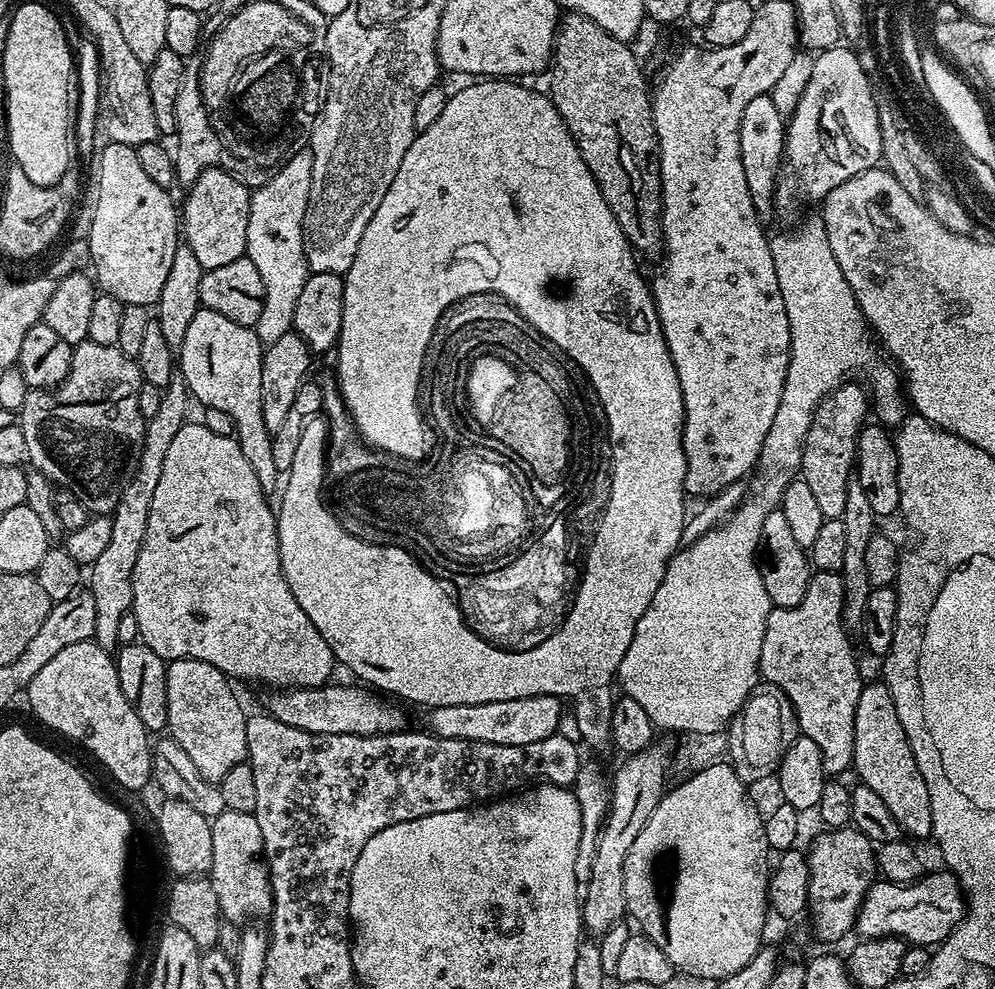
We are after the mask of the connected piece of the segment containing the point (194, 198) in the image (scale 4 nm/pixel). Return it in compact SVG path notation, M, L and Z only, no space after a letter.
M205 168L202 174L187 189L188 197L182 204L182 240L190 250L194 250L194 258L205 268L217 268L234 262L234 258L242 258L246 255L246 226L250 218L250 202L252 192L248 185L239 177L225 172L222 168Z

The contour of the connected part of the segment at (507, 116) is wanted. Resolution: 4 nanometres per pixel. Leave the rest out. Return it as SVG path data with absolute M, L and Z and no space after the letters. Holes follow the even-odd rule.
M480 78L480 79L477 79L477 80L476 80L476 81L475 81L475 82L468 82L468 85L466 85L466 86L465 86L465 88L460 88L460 89L458 89L458 90L457 90L457 92L456 92L456 93L455 93L455 92L454 92L454 91L453 91L453 92L452 92L452 93L451 93L451 95L449 95L449 98L448 98L448 101L447 101L447 102L446 102L446 106L445 106L445 108L443 108L443 110L442 110L442 114L441 114L441 116L440 116L440 117L438 117L438 118L437 118L437 120L436 120L436 121L434 121L434 123L432 123L432 124L431 124L431 126L426 126L426 130L422 130L422 131L421 131L421 132L417 132L417 134L416 134L416 137L415 137L415 138L414 138L414 142L410 142L410 150L406 150L406 158L402 158L402 166L398 166L398 174L394 174L394 182L390 182L390 190L386 190L386 198L382 198L382 202L381 202L381 204L379 204L379 205L378 205L378 210L374 210L374 218L370 218L370 226L366 226L366 230L365 230L365 231L364 231L364 233L362 233L362 242L358 242L358 254L354 254L354 262L350 262L350 270L349 270L349 271L348 271L348 272L345 272L345 273L344 273L344 275L343 275L343 278L344 278L344 309L343 309L343 310L342 310L342 326L341 326L341 327L340 327L340 339L339 339L339 341L338 341L338 343L337 343L337 345L336 345L336 347L335 347L335 349L334 349L334 357L335 357L335 356L336 356L336 372L337 372L337 374L336 374L336 373L335 373L335 375L336 375L336 376L337 376L337 377L338 377L338 385L339 385L339 390L340 390L340 393L341 393L341 395L342 395L342 396L343 396L343 397L344 397L344 403L346 403L346 405L347 405L347 408L348 408L348 409L349 409L349 411L350 411L350 412L351 412L351 413L353 413L353 414L354 414L354 417L355 417L355 419L354 419L354 420L353 420L353 421L352 421L352 422L344 422L344 424L346 424L346 426L344 426L344 430L336 430L336 432L334 432L334 434L326 434L326 421L325 421L325 418L324 418L324 416L323 416L323 415L320 415L320 414L317 414L317 416L316 416L316 417L314 417L314 418L313 418L313 420L312 420L312 417L311 417L311 418L308 418L308 419L305 419L305 422L304 422L304 429L303 429L303 430L302 430L302 439L301 439L301 440L300 440L300 441L299 441L299 442L298 442L298 447L296 447L296 448L295 448L295 450L294 450L294 463L293 463L293 464L291 464L291 465L290 465L290 470L289 470L289 471L288 471L288 473L287 473L287 474L286 474L286 480L288 480L288 485L286 485L286 486L285 486L285 488L284 488L284 493L282 493L282 492L283 492L283 488L282 488L282 491L281 491L281 492L280 492L280 493L279 493L279 496L280 496L280 495L281 495L281 496L280 496L280 508L279 508L279 504L278 504L278 511L277 511L277 512L276 512L276 529L277 529L277 530L278 530L278 546L279 546L279 547L280 547L280 554L281 554L281 557L282 557L282 559L283 559L283 562L284 562L284 577L285 577L285 578L286 578L286 582L287 582L287 583L288 583L288 585L289 585L289 586L290 586L290 590L291 590L291 591L292 591L292 593L293 593L293 594L294 594L294 598L298 598L298 606L302 606L302 610L306 610L306 618L310 618L310 622L314 622L314 626L318 626L318 634L322 634L322 638L326 638L326 642L327 642L327 643L328 643L328 645L329 645L329 646L330 646L330 650L331 650L331 651L332 651L332 655L333 655L333 657L335 657L335 659L336 659L336 660L337 660L337 661L339 661L339 663L340 663L340 660L341 660L341 662L342 662L342 663L344 663L344 664L345 664L345 666L346 666L346 667L348 667L348 668L349 668L349 670L350 670L350 671L352 671L352 672L353 672L353 674L354 674L354 675L356 675L356 676L357 676L357 677L356 677L356 676L353 676L353 677L355 677L355 679L356 679L356 680L357 680L357 681L360 681L360 682L363 682L363 683L364 683L364 684L365 684L365 685L368 685L368 686L371 686L371 687L372 687L372 688L373 688L373 689L376 689L376 690L379 690L379 691L380 691L380 692L381 692L381 693L384 693L384 694L387 694L387 695L388 695L388 696L389 696L389 697L392 697L392 698L399 698L399 699L400 699L400 700L401 700L401 701L404 701L404 700L409 700L409 702L410 702L410 703L412 703L412 704L421 704L421 706L422 706L422 707L424 707L424 710L431 710L431 709L434 709L434 708L437 708L437 707L438 707L438 706L462 706L462 705L463 705L463 704L481 704L481 703L482 703L482 702L506 702L506 701L507 701L507 700L513 700L513 699L514 699L514 698L530 698L530 697L531 697L531 696L558 696L558 697L561 697L561 698L566 698L566 697L567 697L567 696L569 696L569 695L570 695L570 694L582 694L582 689L584 689L584 688L597 688L597 686L599 686L599 685L600 685L600 683L601 683L601 682L602 682L602 681L604 681L604 680L608 680L608 676L609 676L609 674L611 674L611 673L612 673L612 674L616 674L616 673L619 673L619 671L620 671L620 663L621 663L621 662L622 662L622 658L626 658L626 650L630 650L630 642L631 642L631 641L632 641L632 639L633 639L633 638L634 638L634 630L635 630L635 629L636 629L636 627L637 627L637 626L638 626L638 618L642 618L642 614L646 614L646 606L650 606L650 602L651 602L651 601L652 601L652 599L653 599L653 598L654 598L654 594L655 594L655 593L656 593L656 591L657 591L657 590L658 590L658 586L659 586L659 585L660 585L660 583L661 583L661 582L662 582L662 578L663 578L663 577L664 577L664 575L665 575L665 574L666 574L666 566L667 566L667 565L668 565L668 563L669 563L669 562L670 562L670 561L672 561L672 557L673 557L673 556L675 556L675 555L676 555L676 553L677 553L677 551L678 551L678 549L679 549L679 548L680 548L680 547L681 547L681 544L682 544L682 541L683 541L683 538L684 538L684 522L685 522L685 519L686 519L686 511L685 511L685 512L684 512L684 500L685 500L685 501L686 501L686 493L685 493L685 490L684 490L684 474L685 474L685 454L684 454L684 403L683 403L683 402L682 402L682 386L681 386L681 385L680 385L680 383L679 383L679 382L678 382L678 374L677 374L677 373L676 373L676 371L675 371L675 370L674 370L674 362L673 362L673 361L672 361L672 359L671 359L671 358L670 358L670 350L669 350L669 349L668 349L668 347L667 347L667 346L666 346L666 342L665 342L665 341L664 341L664 335L663 335L663 334L662 334L662 330L661 330L661 329L660 329L660 319L659 319L659 318L658 318L658 314L657 314L657 313L656 313L656 301L655 301L655 300L653 300L653 299L652 299L652 289L651 289L651 287L650 287L650 284L649 284L649 281L648 281L648 280L647 280L647 279L646 279L646 276L645 276L645 280L644 280L644 276L643 276L643 274L642 274L642 273L640 273L640 268L639 268L639 266L638 266L638 265L636 265L636 260L635 260L635 258L636 258L636 259L637 259L637 257L636 257L636 256L635 256L635 255L634 255L634 249L633 249L633 247L632 247L632 245L631 245L631 244L629 244L629 243L628 243L628 239L626 239L626 238L625 238L625 236L624 236L624 231L623 231L623 230L622 230L622 226L618 226L618 222L617 222L617 221L616 221L616 219L615 219L615 218L614 218L614 214L613 214L613 213L612 213L612 211L611 211L611 210L610 210L610 206L606 206L606 198L602 198L602 190L601 190L601 189L600 189L600 187L599 187L599 186L598 186L598 182L597 182L597 181L596 181L596 179L595 179L595 178L594 178L594 174L590 174L590 170L589 170L589 169L588 169L588 167L587 167L587 166L586 166L586 162L585 162L585 161L584 161L584 159L583 159L583 158L582 158L582 154L581 154L581 153L580 153L580 151L579 151L579 150L578 150L578 146L577 146L577 145L576 145L576 143L575 143L575 142L574 142L574 138L573 138L573 137L572 137L572 135L571 135L571 134L570 134L570 130L569 130L569 129L568 129L568 127L567 127L567 126L566 126L566 122L565 122L565 121L564 121L564 119L563 119L563 118L562 118L562 117L561 117L561 116L560 116L560 115L559 115L559 114L558 114L558 110L557 110L557 109L556 109L556 107L554 107L554 106L553 106L553 104L552 104L552 97L551 97L551 95L548 95L548 94L545 94L545 93L544 93L544 96L543 96L543 94L542 94L542 93L540 93L540 92L535 92L535 90L534 90L534 89L532 89L532 88L527 88L527 86L526 86L526 85L524 85L524 84L527 84L527 83L524 83L524 82L517 82L517 81L516 81L516 80L515 80L515 79L512 79L512 78ZM496 288L512 288L512 296L520 296L520 304L528 304L528 312L523 312L523 311L522 311L522 309L521 309L521 308L520 308L520 304L516 304L516 300L512 300L512 296L504 296L504 292L496 292ZM468 300L492 300L492 304L500 304L500 308L508 308L508 312L516 312L516 316L520 316L520 320L524 320L524 324L528 324L528 332L532 332L532 340L540 340L540 344L544 344L544 348L548 348L548 352L552 352L552 356L560 356L560 360L564 360L564 364L572 364L572 372L576 372L576 376L580 376L580 380L584 380L584 388L588 388L588 392L592 392L592 400L596 400L596 408L600 408L600 428L604 428L604 472L600 472L600 476L604 476L604 480L600 480L600 488L596 488L596 492L592 492L592 488L584 488L584 492L580 492L580 496L572 496L572 504L568 504L568 508L564 508L564 512L560 512L560 528L564 528L564 575L566 575L566 588L560 588L560 596L556 596L556 600L544 600L544 604L540 604L540 600L536 600L536 604L528 604L528 608L524 608L524 612L520 612L520 616L512 616L512 624L516 624L516 623L519 623L519 624L528 624L528 628L532 628L532 632L536 632L536 636L532 636L532 644L524 644L524 632L520 632L520 636L516 636L516 628L512 628L512 632L508 632L508 636L488 636L488 632L484 632L484 628L480 628L480 624L488 624L488 616L480 616L480 604L476 604L476 600L480 600L480 596L468 596L468 592L464 592L464 588L460 588L460 584L456 584L456 580L452 580L452 576L444 576L444 572L436 572L436 568L432 568L432 564L428 564L428 560L424 560L424 556L420 556L420 552L416 552L416 548L408 548L408 544L412 544L412 540L420 540L420 528L424 528L424 544L428 544L428 480L424 480L424 468L432 468L432 464L436 464L436 456L444 456L444 440L447 440L447 436L440 436L440 433L439 433L439 432L438 432L438 423L439 423L439 419L440 419L440 408L436 408L436 404L440 404L440 388L432 388L432 376L428 376L428 360L432 360L432 348L436 348L436 336L440 336L440 328L444 328L444 320L452 320L452 312L460 312L460 308L464 308L464 304L468 304ZM544 328L552 328L552 336L560 336L560 340L552 340L552 336L547 336L547 334L546 334L546 333L544 333ZM582 560L584 560L584 577L582 577L582 578L581 578L581 580L580 580L580 578L579 578L579 575L580 575L580 574L581 574L581 572L582 572L582 568L581 568L581 566L580 566L580 565L578 565L578 564L579 564L579 562L580 562L580 561L582 561ZM456 620L460 620L460 625L461 625L461 626L463 626L463 627L464 627L464 632L456 632Z

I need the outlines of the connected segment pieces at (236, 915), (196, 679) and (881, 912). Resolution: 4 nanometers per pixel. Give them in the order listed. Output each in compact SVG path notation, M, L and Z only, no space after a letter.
M230 812L211 817L214 858L210 879L214 894L218 894L220 915L237 926L256 922L259 916L267 917L272 911L272 879L268 877L268 865L264 858L262 829L255 815L250 812Z
M173 660L166 670L168 695L168 727L171 739L186 750L198 774L210 783L219 785L233 766L248 759L246 722L248 716L236 697L233 681L219 672L210 662Z
M953 872L924 874L911 884L892 884L881 879L865 894L856 915L855 931L865 940L893 936L912 946L939 946L960 924L966 911L964 889Z

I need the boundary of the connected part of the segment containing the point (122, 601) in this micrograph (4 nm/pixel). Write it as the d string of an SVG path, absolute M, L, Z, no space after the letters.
M173 376L168 387L163 389L162 406L158 406L158 414L154 414L154 418L145 423L144 445L136 472L128 479L118 498L118 506L110 514L110 542L102 550L98 562L90 566L90 593L95 607L94 639L98 646L109 650L117 647L118 622L122 622L122 618L129 616L132 611L134 562L138 562L138 550L142 550L142 542L146 538L146 522L150 522L150 502L154 502L154 490L158 487L158 478L162 478L162 462L166 462L166 450L170 450L170 442L174 442L178 430L182 430L189 419L188 400L190 401L190 393L183 376Z

